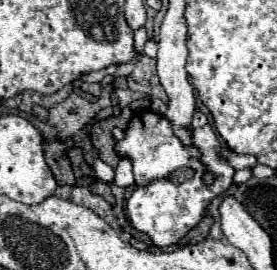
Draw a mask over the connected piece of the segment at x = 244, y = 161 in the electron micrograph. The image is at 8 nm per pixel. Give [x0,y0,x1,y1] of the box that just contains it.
[218,147,258,171]

